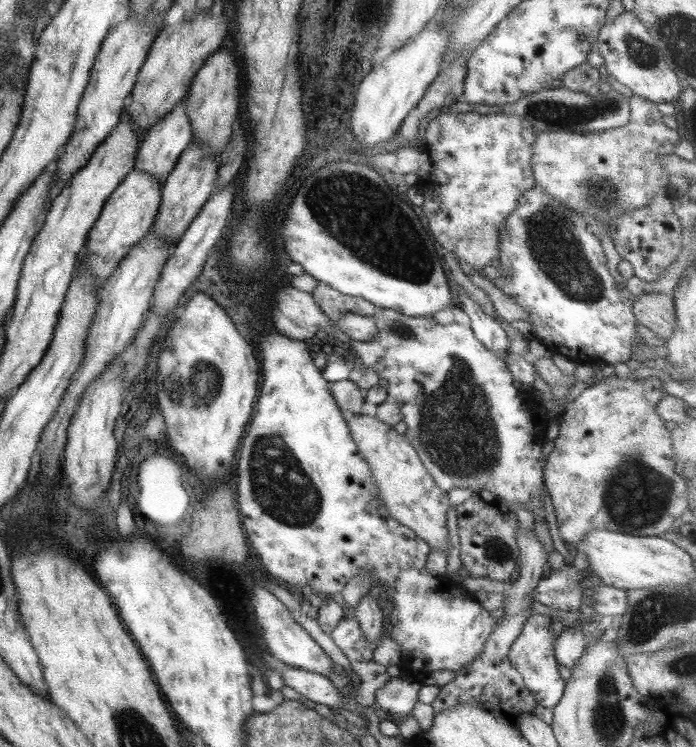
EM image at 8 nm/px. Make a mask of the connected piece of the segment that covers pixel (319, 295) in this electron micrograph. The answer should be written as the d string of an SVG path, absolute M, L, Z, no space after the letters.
M318 283L309 294L321 313L331 321L339 320L347 313L371 317L375 312L375 306L370 302L362 298L345 296L323 283Z

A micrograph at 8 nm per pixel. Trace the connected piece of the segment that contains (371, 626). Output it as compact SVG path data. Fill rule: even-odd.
M368 592L354 608L352 616L358 622L363 638L375 642L377 647L383 636L383 614L381 608L377 607L376 600L368 596Z

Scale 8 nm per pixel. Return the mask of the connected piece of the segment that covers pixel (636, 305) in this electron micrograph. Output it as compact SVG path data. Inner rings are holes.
M671 293L639 294L631 304L635 320L659 339L670 339L675 331Z

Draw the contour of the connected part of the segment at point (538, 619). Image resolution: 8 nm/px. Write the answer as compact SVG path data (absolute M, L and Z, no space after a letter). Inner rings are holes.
M533 614L525 619L521 626L521 632L517 634L517 638L513 639L509 646L509 652L507 652L509 663L514 670L517 670L518 674L521 674L525 688L529 689L533 700L539 706L544 706L549 710L552 710L561 698L565 686L565 681L559 676L556 658L553 656L553 642L557 631L553 619Z

